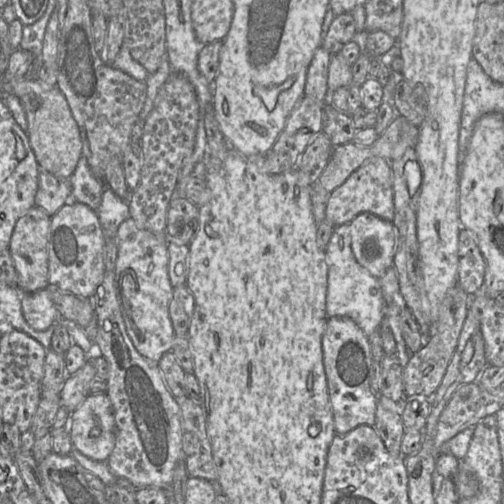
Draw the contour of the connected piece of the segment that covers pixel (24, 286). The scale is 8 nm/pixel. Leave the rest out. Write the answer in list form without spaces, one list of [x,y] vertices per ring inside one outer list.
[[[34,206],[21,216],[14,227],[9,252],[18,275],[18,288],[24,293],[32,293],[45,289],[48,277],[48,241],[51,217],[42,208]]]

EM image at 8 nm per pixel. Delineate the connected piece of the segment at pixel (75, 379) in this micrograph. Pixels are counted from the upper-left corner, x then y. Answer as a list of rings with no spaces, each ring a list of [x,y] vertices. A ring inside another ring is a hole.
[[[88,360],[82,368],[69,375],[60,393],[61,405],[67,407],[70,412],[75,411],[89,395],[89,385],[96,378],[95,374],[93,363]]]

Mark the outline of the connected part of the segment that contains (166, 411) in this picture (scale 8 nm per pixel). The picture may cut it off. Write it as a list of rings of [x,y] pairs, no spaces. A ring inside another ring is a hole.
[[[105,272],[102,282],[89,300],[97,318],[94,342],[110,366],[110,376],[106,381],[107,396],[115,417],[116,442],[107,465],[116,477],[128,480],[134,489],[157,487],[168,492],[175,468],[184,460],[177,400],[169,391],[157,364],[135,349],[126,331],[117,297],[115,272]]]

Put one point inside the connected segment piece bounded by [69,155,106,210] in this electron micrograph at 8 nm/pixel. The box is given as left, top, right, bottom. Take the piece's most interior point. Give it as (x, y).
(86, 188)

